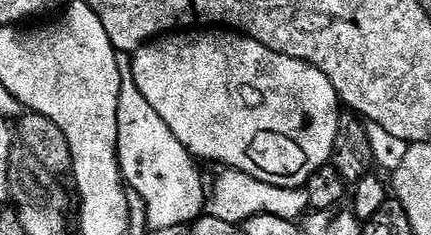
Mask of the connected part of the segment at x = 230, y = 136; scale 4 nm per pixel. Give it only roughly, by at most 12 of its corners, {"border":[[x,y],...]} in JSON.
{"border":[[238,32],[134,51],[196,159],[306,187],[331,161],[325,72]]}

